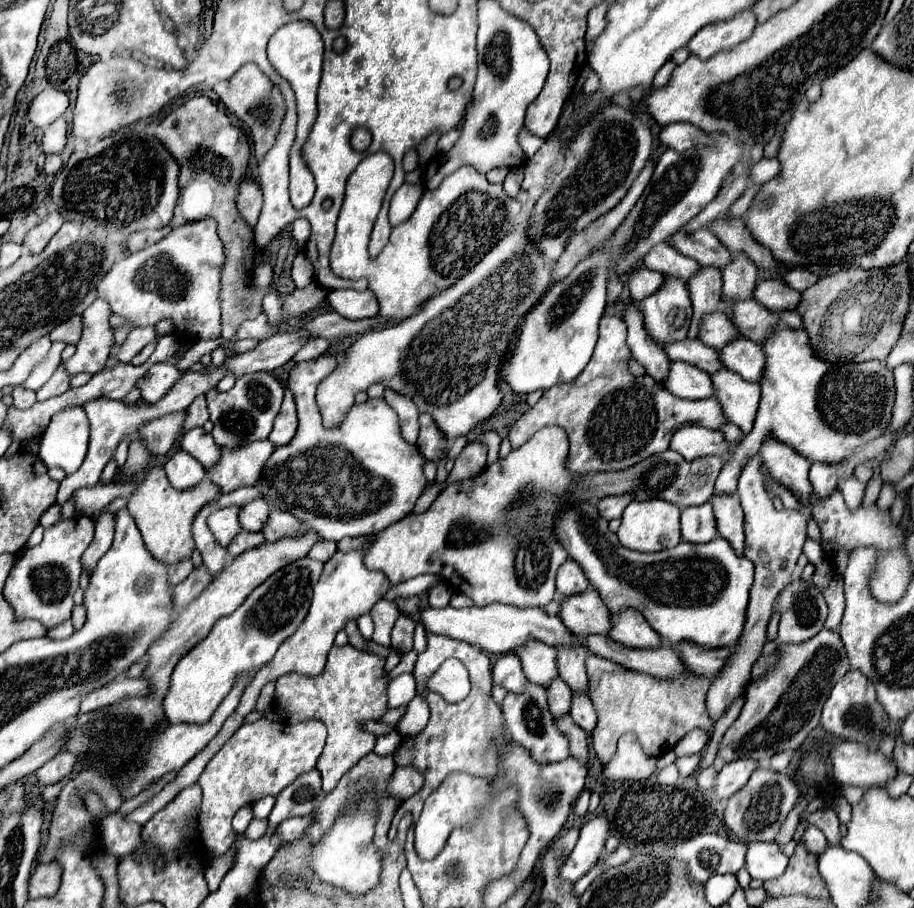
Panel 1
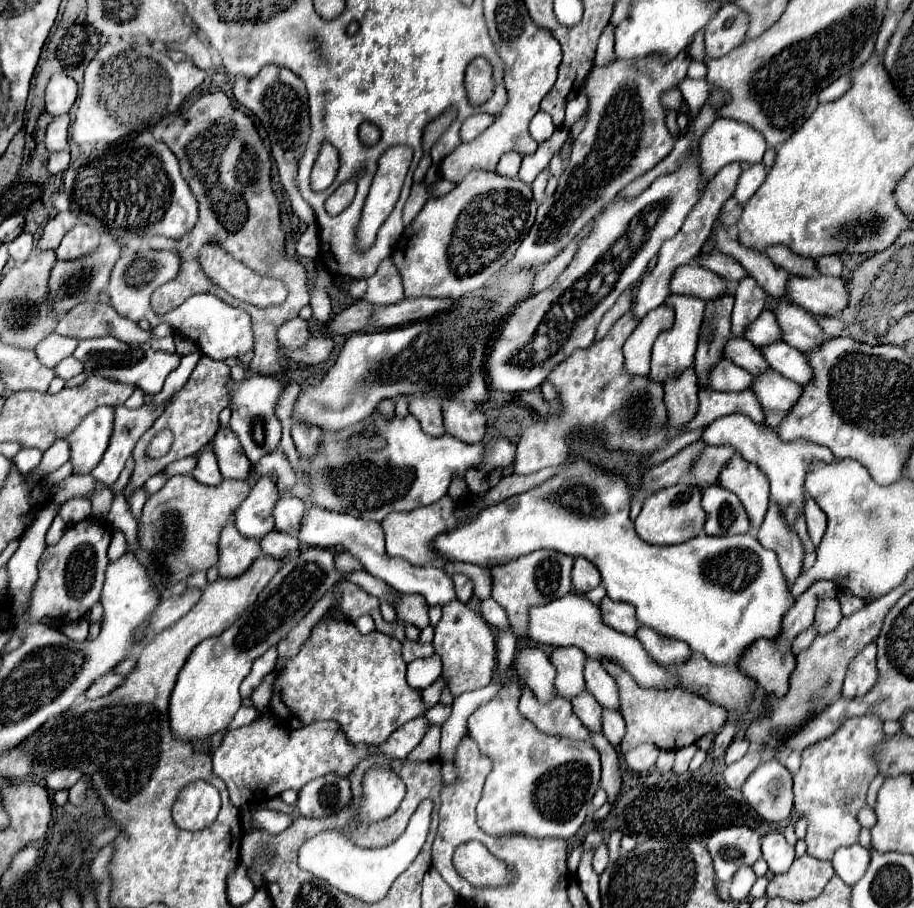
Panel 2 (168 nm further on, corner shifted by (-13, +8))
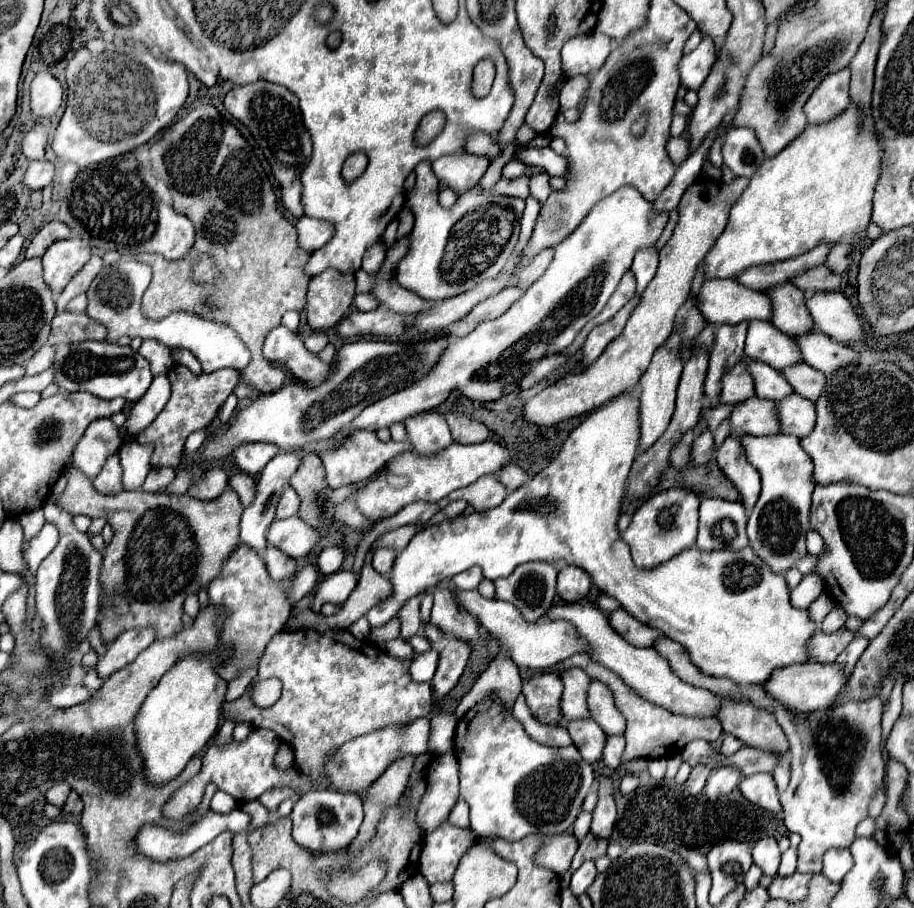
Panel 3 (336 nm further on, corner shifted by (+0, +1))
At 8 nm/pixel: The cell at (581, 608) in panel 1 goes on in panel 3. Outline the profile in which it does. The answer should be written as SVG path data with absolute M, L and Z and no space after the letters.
M614 610L610 616L610 626L622 636L626 638L632 646L642 646L642 648L652 648L654 642L660 636L658 630L638 622L634 616L630 616L626 610Z

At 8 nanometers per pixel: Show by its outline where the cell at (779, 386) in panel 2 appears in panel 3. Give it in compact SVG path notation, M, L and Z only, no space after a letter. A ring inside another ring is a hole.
M792 394L786 400L778 402L782 432L798 436L798 438L806 438L816 426L816 406L812 404L814 402L810 402L808 398L800 394ZM812 414L814 414L814 420L812 420Z

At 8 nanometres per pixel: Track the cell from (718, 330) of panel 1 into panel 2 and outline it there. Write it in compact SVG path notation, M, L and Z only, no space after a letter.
M761 311L761 315L743 331L743 339L749 339L755 347L763 347L771 341L781 339L781 331L777 327L773 311Z

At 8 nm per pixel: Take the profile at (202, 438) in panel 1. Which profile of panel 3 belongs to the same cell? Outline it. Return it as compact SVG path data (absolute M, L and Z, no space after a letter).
M244 472L234 474L230 478L230 488L238 492L238 496L240 496L240 500L242 500L244 506L252 504L252 498L256 494L256 482L248 474L244 474Z

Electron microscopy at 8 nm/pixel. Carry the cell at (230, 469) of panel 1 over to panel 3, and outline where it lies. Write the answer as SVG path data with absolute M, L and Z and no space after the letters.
M290 486L284 490L282 498L280 498L280 504L278 504L278 512L276 512L276 518L290 518L292 514L298 514L298 508L300 508L300 498L296 494L296 490L292 490Z

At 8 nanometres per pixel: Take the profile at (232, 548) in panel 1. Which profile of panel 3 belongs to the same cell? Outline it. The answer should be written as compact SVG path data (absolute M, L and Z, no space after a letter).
M268 546L266 548L264 562L266 562L266 568L270 572L270 578L272 580L278 580L278 582L282 582L284 578L292 578L292 574L298 568L292 558L288 558L284 552L276 550L274 546Z

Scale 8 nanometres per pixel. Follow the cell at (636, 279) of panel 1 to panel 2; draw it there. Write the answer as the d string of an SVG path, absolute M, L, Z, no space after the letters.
M681 265L673 271L669 289L677 295L697 295L707 301L719 297L721 293L727 293L727 289L731 291L731 285L709 269L703 269L699 265Z

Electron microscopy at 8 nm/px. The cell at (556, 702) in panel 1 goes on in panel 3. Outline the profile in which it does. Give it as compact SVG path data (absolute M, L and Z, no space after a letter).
M592 718L572 720L572 722L568 722L566 728L574 740L574 746L578 748L578 752L582 754L584 760L588 760L592 764L602 760L606 734L602 732L602 728Z

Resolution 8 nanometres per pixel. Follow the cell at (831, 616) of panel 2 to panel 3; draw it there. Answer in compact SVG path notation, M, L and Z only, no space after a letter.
M836 604L836 606L830 610L830 614L824 618L824 622L822 622L822 626L820 626L820 628L822 628L822 632L824 632L824 634L836 632L836 630L840 630L840 628L844 626L846 618L848 618L848 614L844 612L844 608Z

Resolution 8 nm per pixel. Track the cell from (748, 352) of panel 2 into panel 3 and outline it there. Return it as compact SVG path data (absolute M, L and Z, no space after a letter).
M744 358L744 362L748 364L750 374L754 376L756 382L756 396L760 398L768 398L768 400L784 400L788 398L788 394L792 394L792 386L786 382L784 374L774 370L772 366L764 364L764 362L752 362L748 358Z

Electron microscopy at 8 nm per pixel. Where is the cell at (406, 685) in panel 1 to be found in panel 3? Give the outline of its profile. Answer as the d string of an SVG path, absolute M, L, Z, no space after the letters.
M428 650L428 652L416 656L416 660L412 662L410 674L416 682L430 682L436 672L436 666L438 666L438 652Z

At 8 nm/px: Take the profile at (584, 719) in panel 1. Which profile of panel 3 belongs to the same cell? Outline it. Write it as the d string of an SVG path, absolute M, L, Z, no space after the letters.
M608 736L606 746L604 746L604 764L612 770L620 766L620 758L624 752L624 738L622 736Z

